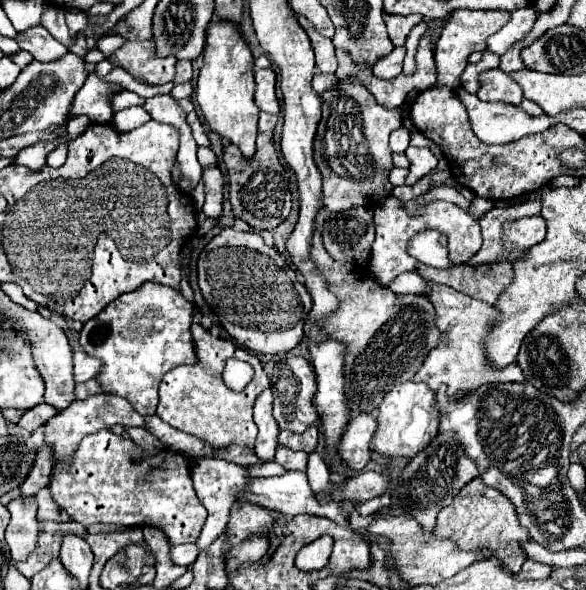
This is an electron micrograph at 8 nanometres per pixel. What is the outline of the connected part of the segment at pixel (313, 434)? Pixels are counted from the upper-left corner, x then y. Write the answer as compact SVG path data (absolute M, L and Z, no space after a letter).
M313 423L313 427L309 427L309 431L297 435L293 431L281 431L279 433L279 443L287 445L293 451L313 451L317 445L317 423Z

